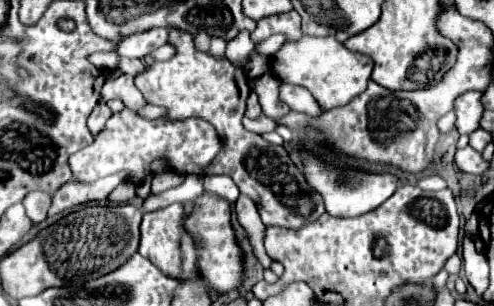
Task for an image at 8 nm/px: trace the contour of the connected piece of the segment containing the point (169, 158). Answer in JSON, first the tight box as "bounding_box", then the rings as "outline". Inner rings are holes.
{"bounding_box":[68,109,222,185],"outline":[[[122,109],[106,121],[104,129],[94,137],[94,143],[80,149],[68,159],[76,181],[94,183],[100,177],[126,173],[128,183],[142,185],[154,175],[152,161],[166,159],[166,169],[182,175],[206,175],[210,163],[222,149],[222,139],[214,125],[204,119],[188,117],[184,121],[174,119],[146,119],[132,109]]]}

